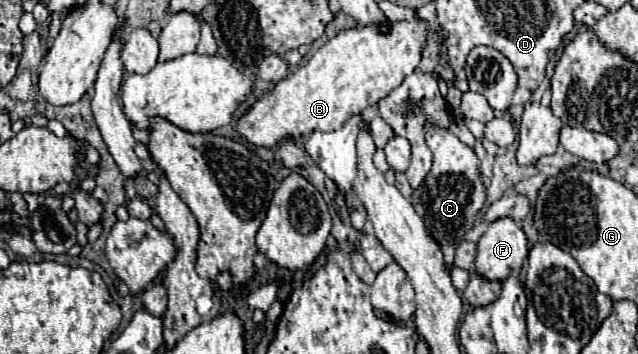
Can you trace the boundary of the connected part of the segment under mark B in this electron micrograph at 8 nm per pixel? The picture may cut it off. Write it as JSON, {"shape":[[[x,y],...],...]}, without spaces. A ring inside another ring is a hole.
{"shape":[[[413,16],[411,20],[389,20],[385,22],[385,28],[387,30],[383,32],[381,24],[369,24],[341,30],[337,36],[327,40],[303,68],[297,68],[289,78],[277,82],[271,92],[257,100],[255,106],[239,118],[237,130],[255,146],[273,146],[283,138],[307,136],[313,130],[331,132],[335,128],[341,128],[351,116],[361,114],[367,106],[377,104],[393,88],[397,88],[405,76],[409,76],[417,68],[417,64],[421,62],[423,48],[427,44],[425,24],[417,16]]]}

